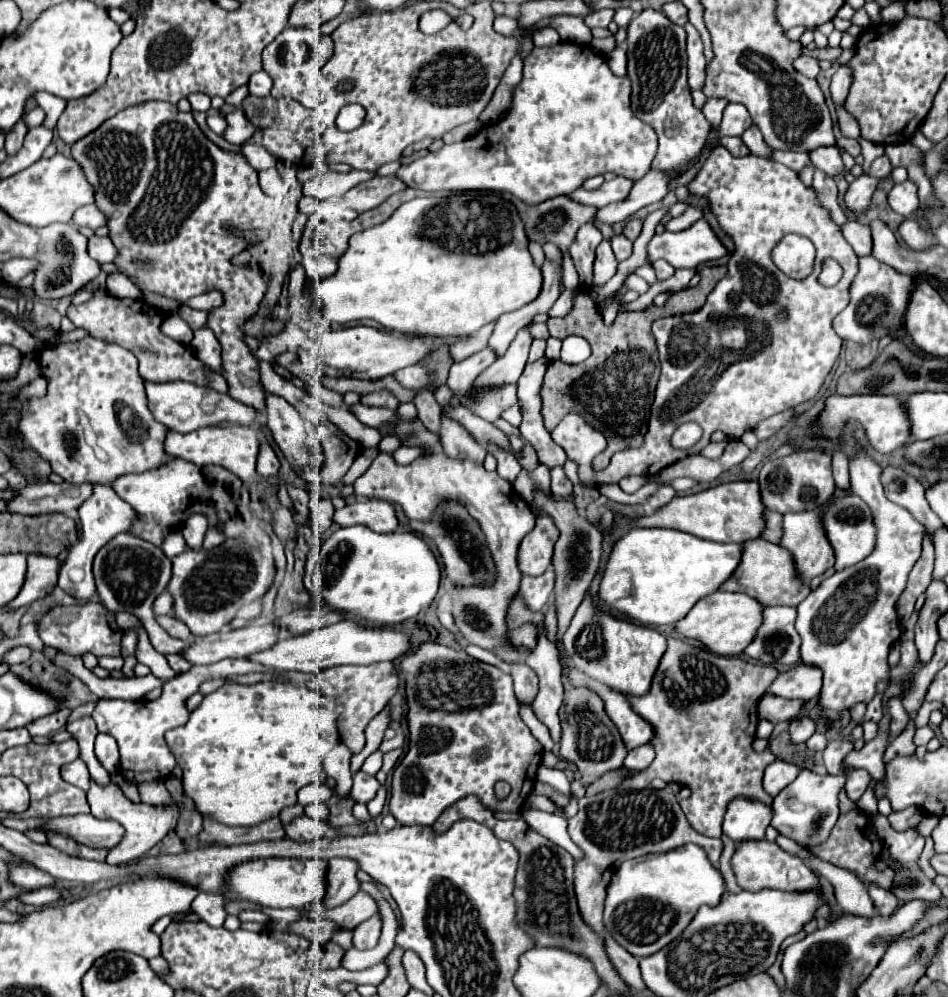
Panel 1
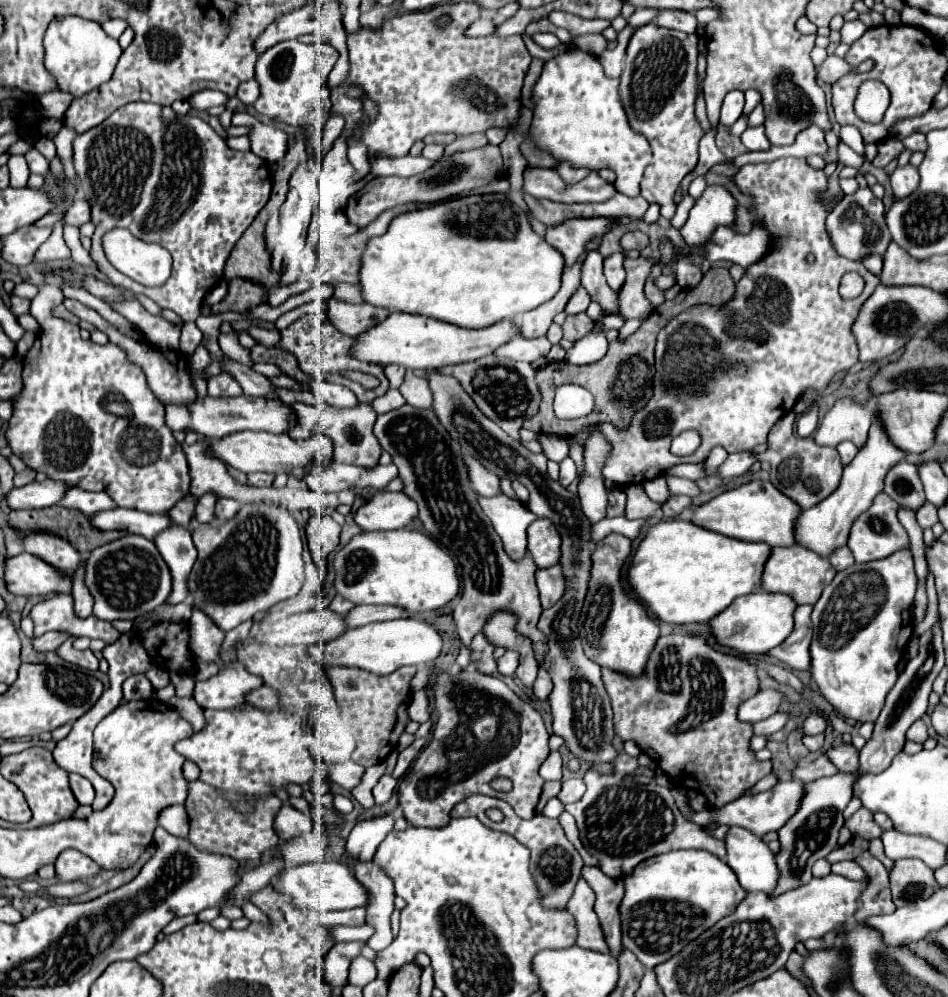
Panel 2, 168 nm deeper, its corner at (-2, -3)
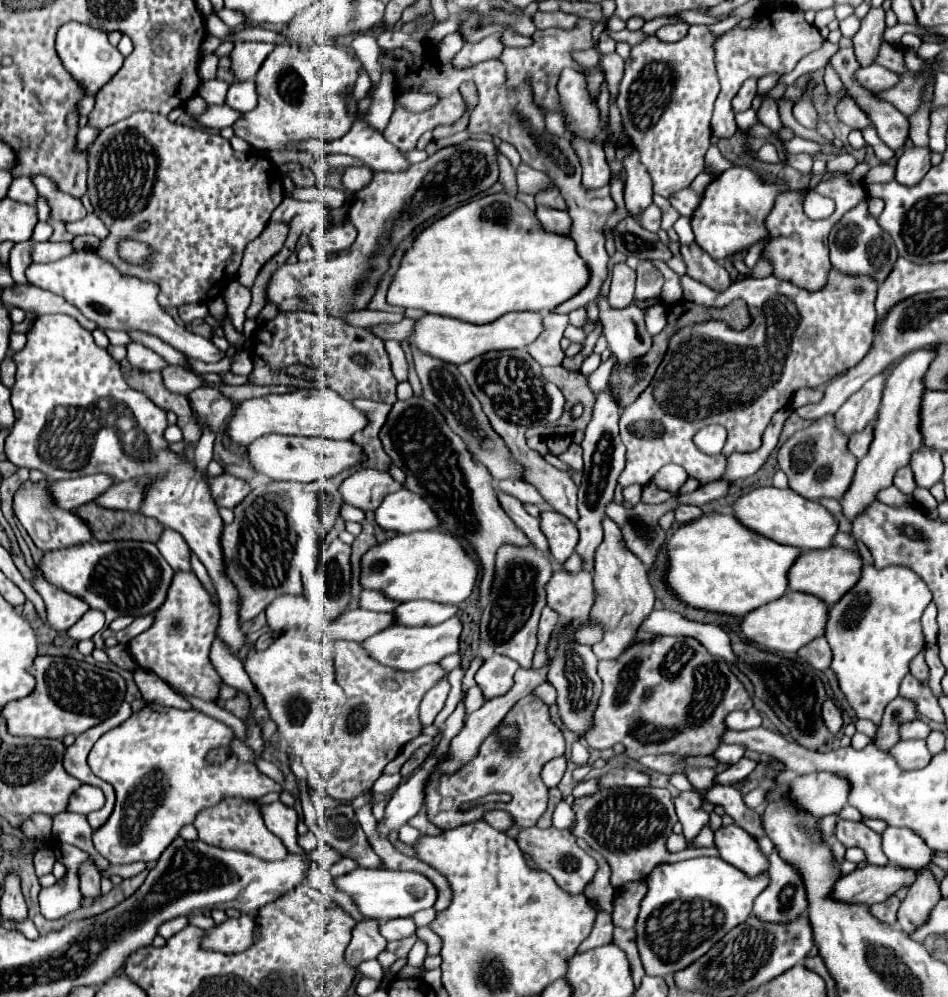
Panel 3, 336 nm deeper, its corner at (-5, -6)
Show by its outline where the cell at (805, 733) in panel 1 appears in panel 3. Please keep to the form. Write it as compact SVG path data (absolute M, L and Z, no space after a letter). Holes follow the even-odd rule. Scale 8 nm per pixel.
M825 700L825 704L823 704L823 720L825 720L827 728L829 728L833 734L837 734L837 732L841 730L841 726L843 726L843 716L841 716L841 710L835 706L833 700Z

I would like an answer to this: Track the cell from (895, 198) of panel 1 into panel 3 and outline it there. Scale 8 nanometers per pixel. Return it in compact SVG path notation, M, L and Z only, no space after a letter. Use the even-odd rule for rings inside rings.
M905 148L905 152L897 160L897 176L895 180L903 186L915 186L931 168L931 148Z

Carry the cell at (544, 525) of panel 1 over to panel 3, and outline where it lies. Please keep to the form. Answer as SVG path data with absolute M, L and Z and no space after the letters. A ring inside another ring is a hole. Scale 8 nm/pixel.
M545 510L541 512L541 530L549 540L551 558L563 564L577 546L577 540L579 540L577 526L567 516L555 510Z

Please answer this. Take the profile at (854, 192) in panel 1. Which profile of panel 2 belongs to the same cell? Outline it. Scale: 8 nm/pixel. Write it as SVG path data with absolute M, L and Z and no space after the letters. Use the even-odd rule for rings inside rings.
M858 189L852 195L844 195L844 199L830 211L828 215L828 231L836 251L852 261L860 261L868 253L884 253L890 241L890 231L884 223L884 211L874 211L874 201L870 201L870 189Z

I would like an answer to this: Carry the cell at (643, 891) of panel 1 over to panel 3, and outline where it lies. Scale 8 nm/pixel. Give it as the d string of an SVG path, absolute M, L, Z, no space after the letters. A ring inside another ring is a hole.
M693 858L683 860L675 864L661 864L651 872L651 876L645 880L649 886L647 896L643 898L641 912L637 916L637 944L639 954L645 966L645 972L649 976L667 976L673 972L679 972L699 960L699 956L707 954L713 944L717 944L731 928L745 922L751 914L753 900L769 886L769 874L763 872L755 878L743 876L743 872L731 864L727 864L721 858Z

